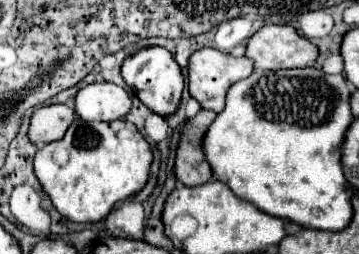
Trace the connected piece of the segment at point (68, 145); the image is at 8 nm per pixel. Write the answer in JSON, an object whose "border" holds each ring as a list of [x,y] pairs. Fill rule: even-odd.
{"border":[[[75,119],[65,137],[41,147],[35,155],[35,175],[55,209],[69,221],[93,223],[113,209],[117,201],[141,191],[149,177],[153,155],[149,143],[129,121],[85,123]]]}

